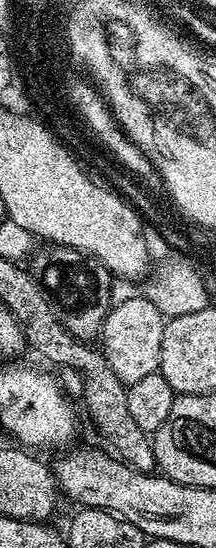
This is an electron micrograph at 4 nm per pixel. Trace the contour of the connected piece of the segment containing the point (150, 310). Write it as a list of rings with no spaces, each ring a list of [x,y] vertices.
[[[137,294],[130,300],[119,300],[109,309],[105,325],[101,327],[99,344],[103,349],[105,360],[122,383],[128,386],[139,382],[139,378],[147,378],[147,374],[158,371],[160,347],[167,320],[150,300],[145,299],[144,295]]]

